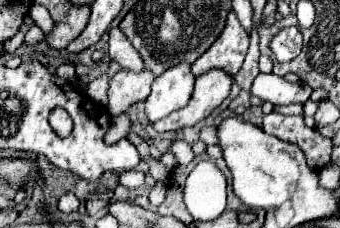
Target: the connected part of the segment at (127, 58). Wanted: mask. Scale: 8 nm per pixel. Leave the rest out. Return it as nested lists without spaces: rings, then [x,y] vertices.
[[[112,28],[110,30],[110,40],[108,40],[108,54],[114,62],[118,62],[122,68],[130,68],[130,70],[138,70],[144,68],[144,62],[140,58],[140,54],[134,50],[134,46],[130,44],[130,40],[122,34],[120,28]]]

